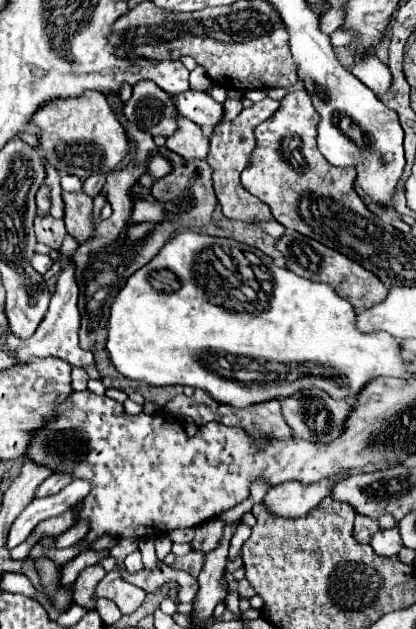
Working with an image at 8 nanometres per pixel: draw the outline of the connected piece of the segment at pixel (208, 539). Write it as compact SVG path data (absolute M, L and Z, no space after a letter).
M214 518L214 520L208 520L206 524L198 526L196 528L196 536L194 540L190 542L192 550L200 550L200 552L210 552L212 548L218 546L218 540L220 540L220 532L224 530L224 522L220 518Z

